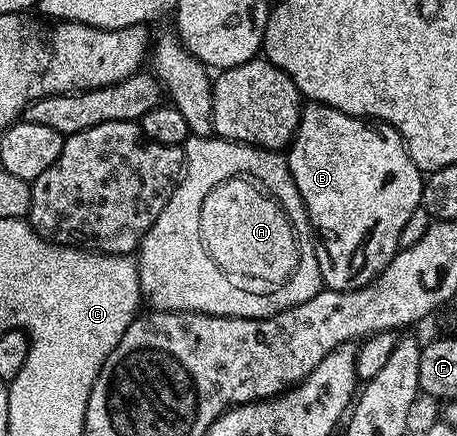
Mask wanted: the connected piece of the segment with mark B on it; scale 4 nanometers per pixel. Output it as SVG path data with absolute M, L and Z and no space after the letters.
M307 101L302 107L302 115L298 118L298 127L294 133L294 139L290 142L288 149L285 151L286 166L290 170L292 180L302 197L302 208L304 211L305 221L310 223L310 229L313 237L318 237L318 243L313 243L314 258L318 261L317 277L322 279L322 285L328 290L359 290L364 288L372 280L384 272L384 268L391 262L400 249L400 231L404 229L404 224L412 216L412 212L420 209L422 204L422 184L424 181L423 171L416 168L404 140L393 128L384 122L376 122L356 116L348 116L331 106L325 106L319 102Z

